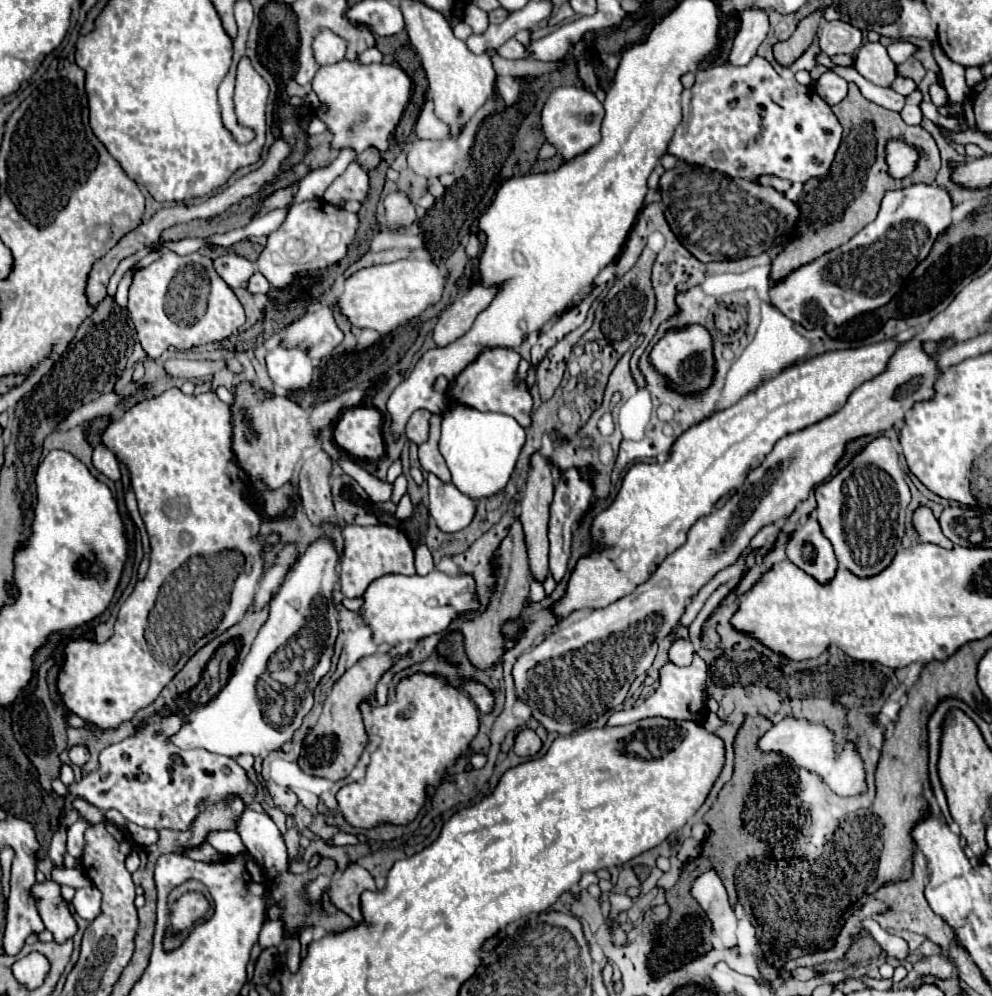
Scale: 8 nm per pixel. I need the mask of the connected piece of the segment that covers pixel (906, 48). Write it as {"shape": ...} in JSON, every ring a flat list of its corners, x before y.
{"shape":[[894,41,892,45,888,45,888,55,896,65,902,65,908,57,912,57,918,51,918,47,910,41]]}

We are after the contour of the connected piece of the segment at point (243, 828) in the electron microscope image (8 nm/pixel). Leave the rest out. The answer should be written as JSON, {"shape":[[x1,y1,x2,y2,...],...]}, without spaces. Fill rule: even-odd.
{"shape":[[244,809,234,829,248,853,262,865,270,879,276,879,278,873,286,871,286,845,274,821,258,811]]}

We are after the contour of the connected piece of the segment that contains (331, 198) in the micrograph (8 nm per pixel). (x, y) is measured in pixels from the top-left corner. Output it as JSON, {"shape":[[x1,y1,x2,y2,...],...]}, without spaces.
{"shape":[[354,159,348,169,334,179,334,183,326,189,324,193,324,201,332,203,332,205,340,205,342,201,364,201,368,193,368,173,358,165,358,161]]}

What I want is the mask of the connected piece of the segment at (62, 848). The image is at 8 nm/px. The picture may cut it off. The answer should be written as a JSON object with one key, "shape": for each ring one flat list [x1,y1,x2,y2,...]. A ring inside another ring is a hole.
{"shape":[[58,827,50,843,50,859,54,865,62,865,62,855,66,853,66,829]]}

